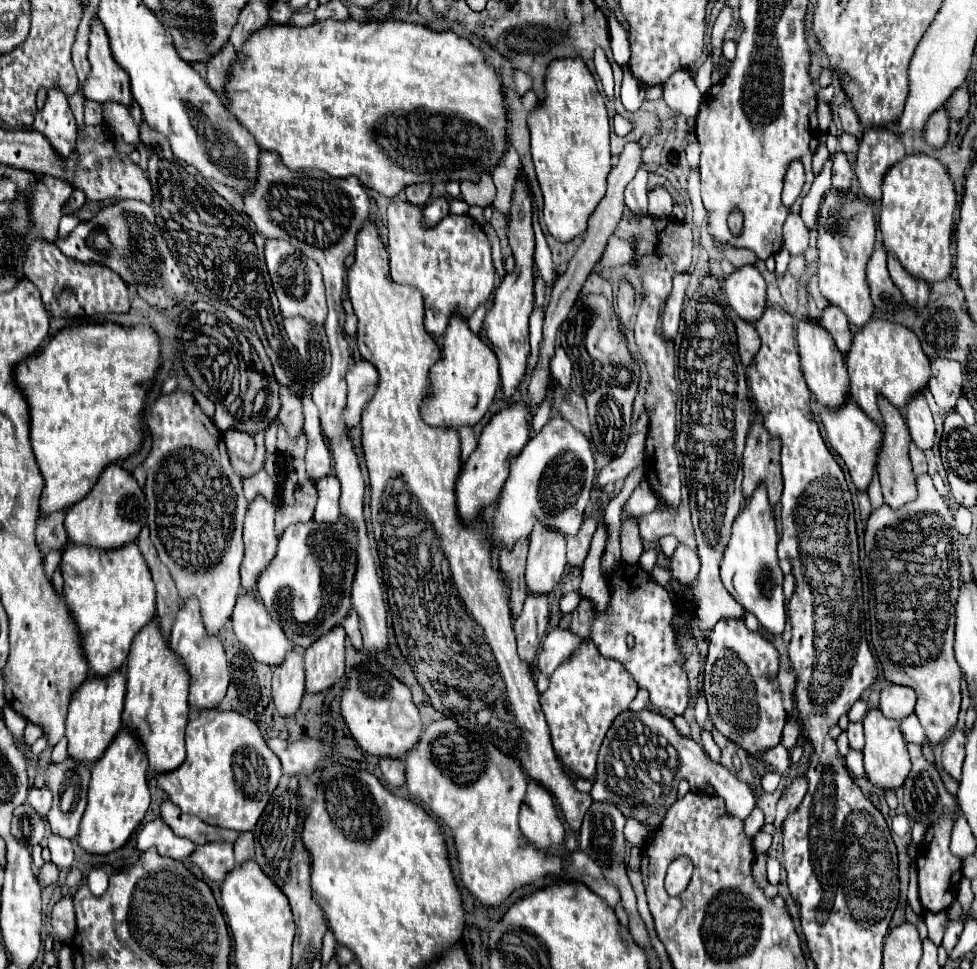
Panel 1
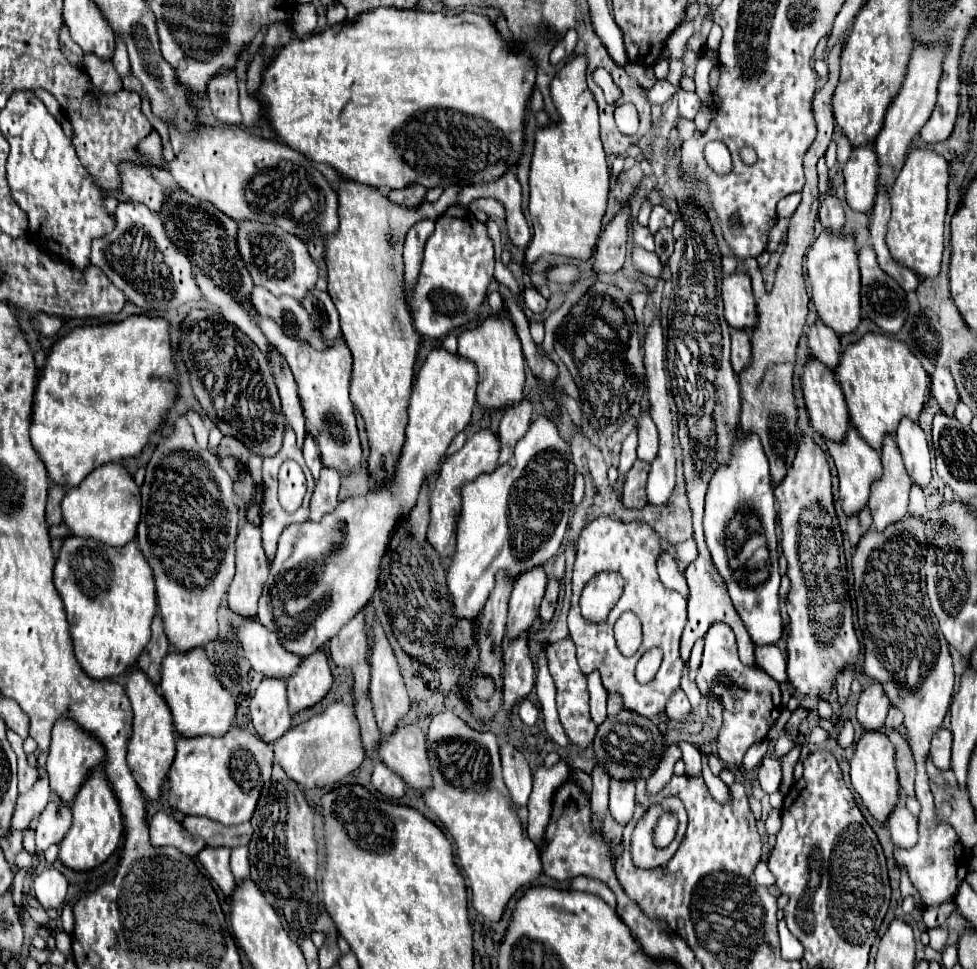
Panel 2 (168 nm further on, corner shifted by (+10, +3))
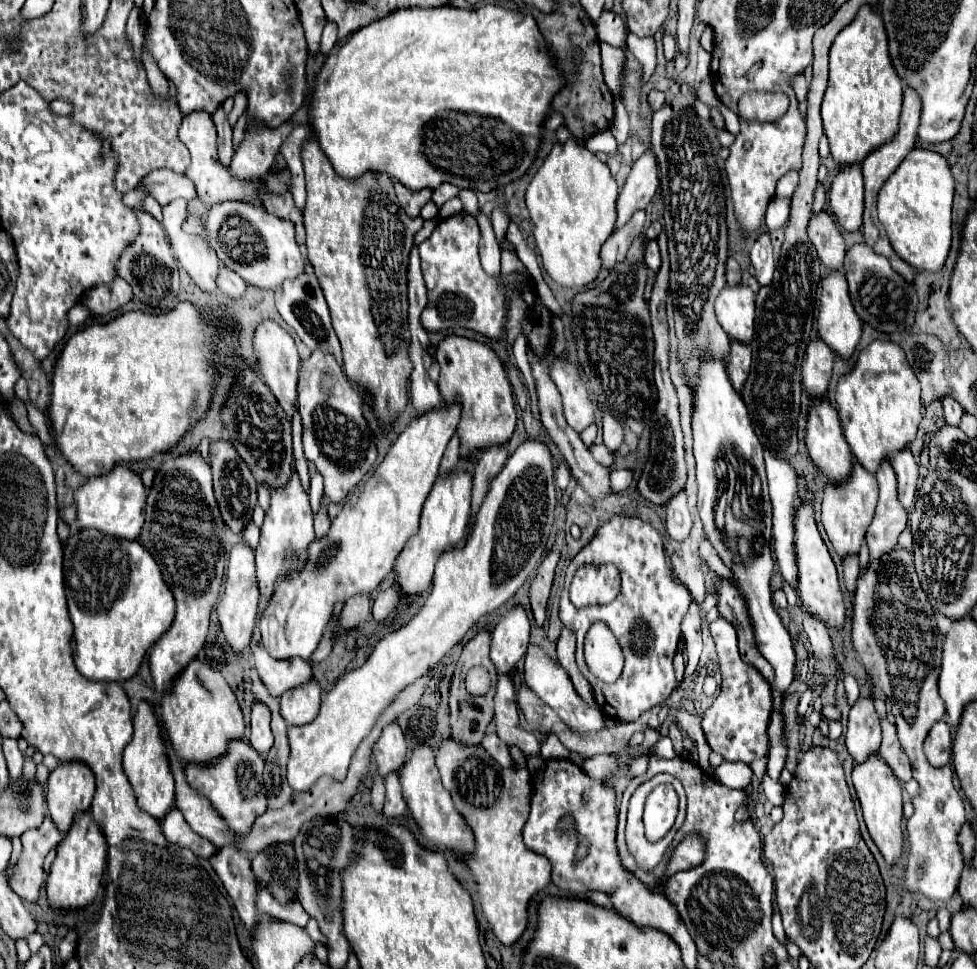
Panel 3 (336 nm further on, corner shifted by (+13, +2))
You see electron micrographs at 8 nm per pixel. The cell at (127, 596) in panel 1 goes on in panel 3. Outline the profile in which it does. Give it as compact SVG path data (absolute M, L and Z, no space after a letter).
M81 529L63 545L63 579L73 623L73 661L77 671L91 681L123 683L133 677L155 639L163 635L175 617L175 601L159 575L157 563L139 541L115 539L97 529Z

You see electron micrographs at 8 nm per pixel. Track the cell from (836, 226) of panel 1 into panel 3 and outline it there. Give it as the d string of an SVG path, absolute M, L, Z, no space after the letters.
M829 271L829 275L821 281L821 305L819 305L819 317L817 317L819 337L839 355L851 357L859 337L861 337L861 321L853 309L853 303L849 299L849 287L845 271Z

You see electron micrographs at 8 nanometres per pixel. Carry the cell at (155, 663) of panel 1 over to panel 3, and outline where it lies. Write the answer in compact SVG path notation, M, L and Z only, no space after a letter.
M147 701L139 703L137 713L133 717L133 727L135 727L133 739L123 753L123 769L133 785L139 809L143 809L155 819L163 819L163 815L171 809L175 801L175 781L173 781L169 759L165 755L165 737L163 737L161 723Z

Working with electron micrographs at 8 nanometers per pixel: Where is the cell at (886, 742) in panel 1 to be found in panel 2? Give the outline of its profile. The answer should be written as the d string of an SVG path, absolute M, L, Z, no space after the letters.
M864 732L864 736L858 740L854 756L850 760L850 780L854 790L860 794L864 806L870 810L870 814L880 822L886 824L888 816L894 812L898 796L900 796L900 786L898 786L898 776L896 776L896 766L894 766L894 748L886 734L882 732Z

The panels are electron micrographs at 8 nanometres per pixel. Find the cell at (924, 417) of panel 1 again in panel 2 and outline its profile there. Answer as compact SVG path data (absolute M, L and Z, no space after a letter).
M902 420L896 432L896 444L900 448L904 466L908 476L914 484L920 488L926 488L932 480L932 468L930 468L930 452L926 444L926 436L922 428L916 422Z

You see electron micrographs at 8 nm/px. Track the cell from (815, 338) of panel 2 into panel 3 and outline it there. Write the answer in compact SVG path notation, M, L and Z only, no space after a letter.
M815 339L807 345L805 359L803 359L803 385L807 387L809 395L823 397L831 379L835 353L823 339Z

